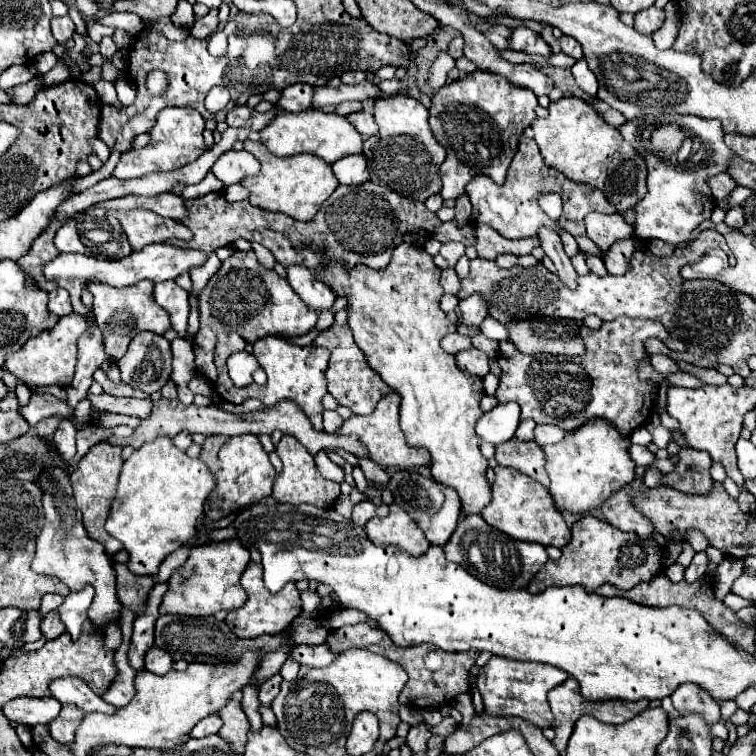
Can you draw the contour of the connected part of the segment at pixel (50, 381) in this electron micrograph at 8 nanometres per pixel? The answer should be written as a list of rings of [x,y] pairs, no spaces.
[[[70,313],[66,317],[62,317],[54,329],[44,331],[36,337],[30,337],[20,351],[10,353],[6,357],[6,365],[4,369],[8,369],[16,379],[24,381],[30,389],[38,389],[38,387],[50,387],[50,385],[58,385],[58,387],[68,387],[72,383],[74,377],[74,367],[76,367],[76,359],[78,359],[78,339],[80,335],[88,329],[88,323],[82,315],[78,313]]]

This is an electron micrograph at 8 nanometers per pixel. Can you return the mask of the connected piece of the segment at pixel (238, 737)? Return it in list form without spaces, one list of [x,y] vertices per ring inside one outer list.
[[[230,699],[226,703],[226,707],[222,707],[218,711],[220,719],[224,721],[222,729],[218,731],[218,735],[232,747],[232,751],[236,751],[238,755],[244,753],[244,745],[246,745],[246,733],[250,731],[250,723],[240,707],[240,701]]]

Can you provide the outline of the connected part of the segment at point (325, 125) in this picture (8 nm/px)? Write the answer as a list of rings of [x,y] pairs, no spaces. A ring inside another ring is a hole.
[[[308,109],[300,113],[288,113],[280,111],[270,125],[266,125],[260,131],[262,143],[278,157],[298,155],[298,153],[312,153],[320,159],[324,159],[328,165],[336,163],[342,157],[348,155],[362,155],[362,135],[350,125],[346,117],[340,117],[336,113],[322,113],[320,109]]]

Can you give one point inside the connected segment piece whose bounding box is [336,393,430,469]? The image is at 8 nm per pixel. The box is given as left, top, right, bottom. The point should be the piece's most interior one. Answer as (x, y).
(379, 432)

